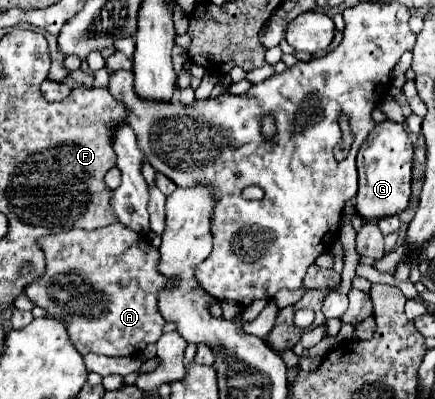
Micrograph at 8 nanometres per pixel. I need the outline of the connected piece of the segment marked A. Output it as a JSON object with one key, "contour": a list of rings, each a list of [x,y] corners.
{"contour":[[[115,222],[91,232],[69,230],[43,236],[37,240],[37,244],[45,252],[47,270],[37,282],[25,288],[25,294],[33,304],[45,308],[51,318],[67,326],[69,340],[81,356],[89,352],[103,356],[141,354],[147,344],[155,344],[161,338],[165,318],[161,318],[157,304],[161,290],[169,286],[169,278],[157,270],[159,250],[153,248],[145,236],[121,226],[121,222]]]}

